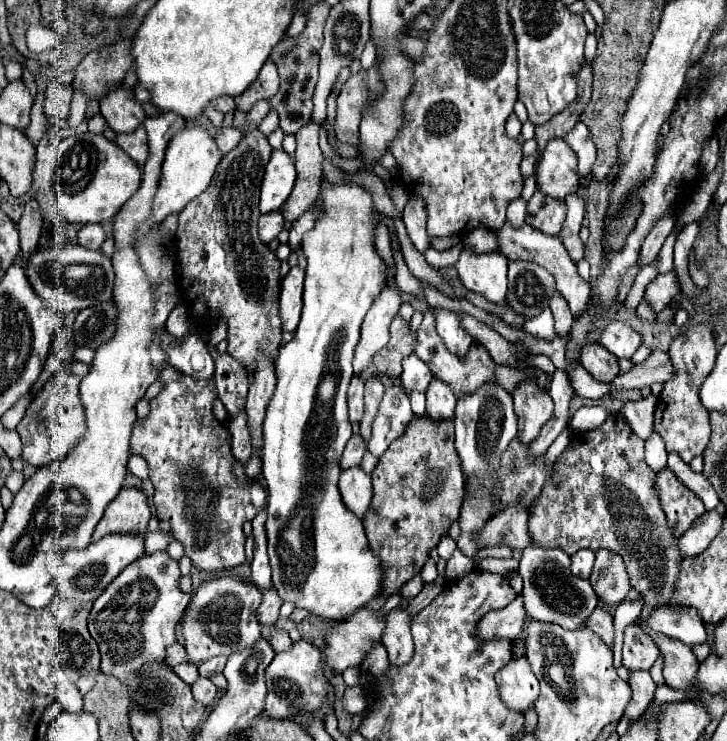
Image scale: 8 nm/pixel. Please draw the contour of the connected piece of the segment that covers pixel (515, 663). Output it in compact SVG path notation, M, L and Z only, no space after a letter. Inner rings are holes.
M512 659L496 673L496 683L502 701L514 711L526 711L538 697L538 679L534 677L528 659Z

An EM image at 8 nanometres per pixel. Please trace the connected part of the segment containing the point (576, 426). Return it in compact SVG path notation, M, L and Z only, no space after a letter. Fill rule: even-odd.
M580 407L572 421L570 421L570 429L574 433L580 433L580 431L590 431L594 427L600 427L604 421L608 419L608 411L602 409L602 407Z

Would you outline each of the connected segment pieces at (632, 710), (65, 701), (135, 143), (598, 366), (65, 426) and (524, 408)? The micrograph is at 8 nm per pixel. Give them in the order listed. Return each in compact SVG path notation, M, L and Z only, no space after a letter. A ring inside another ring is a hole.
M632 671L630 679L628 679L628 685L632 689L632 697L630 697L630 703L626 705L626 717L630 721L636 721L644 715L644 711L654 701L656 683L652 681L648 671Z
M66 683L64 689L60 693L56 693L56 699L62 703L62 707L70 713L78 713L84 711L84 701L82 701L82 693L78 691L76 685Z
M140 127L138 131L134 131L134 135L116 135L116 143L142 167L150 155L148 151L148 137L146 137L146 129Z
M598 343L584 345L580 353L580 363L596 381L602 383L610 383L618 375L618 359Z
M64 363L64 369L56 373L44 387L42 391L34 397L30 403L26 415L18 423L18 433L22 439L22 459L26 463L32 463L36 467L50 465L58 459L62 459L70 447L80 437L74 437L74 431L82 429L82 407L80 407L80 397L78 397L78 385L80 377L72 375L70 363Z
M534 377L524 379L512 393L514 413L518 417L518 439L530 443L554 415L554 401L546 389L540 389Z

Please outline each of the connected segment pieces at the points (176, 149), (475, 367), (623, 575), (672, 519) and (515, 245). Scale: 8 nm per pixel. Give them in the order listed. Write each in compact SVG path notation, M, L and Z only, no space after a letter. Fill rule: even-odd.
M192 127L192 129L182 129L178 135L172 137L166 149L166 157L162 163L162 175L158 181L158 189L152 201L152 213L144 225L140 225L136 231L138 235L146 235L152 227L162 223L168 215L182 211L194 197L198 197L212 181L214 169L220 163L222 155L214 143L214 137L202 127Z
M426 315L420 329L418 329L418 341L416 341L416 347L414 347L414 353L418 359L422 359L430 371L434 373L434 377L450 383L454 387L454 393L456 397L460 395L466 395L466 393L472 393L478 389L478 385L482 383L490 383L490 381L496 381L494 377L494 363L490 359L490 355L486 353L486 349L482 349L482 345L476 345L468 351L468 357L466 359L458 359L456 355L452 355L446 345L442 343L442 337L438 335L436 331L436 325L434 325L434 317L432 315Z
M608 549L596 551L596 563L588 581L592 583L596 595L606 603L624 601L630 589L630 581L622 557Z
M670 469L656 473L654 489L660 497L668 529L674 537L682 537L682 533L686 533L686 529L690 529L690 525L706 511L702 499L680 483Z
M508 223L502 227L502 231L496 233L498 235L498 243L500 243L500 253L506 255L510 261L512 259L524 259L524 261L536 261L540 267L548 269L554 277L556 277L556 289L562 293L562 297L568 301L572 315L578 319L582 317L588 309L590 309L590 301L592 301L592 289L590 285L578 275L576 265L572 263L572 259L566 255L566 249L562 247L562 241L558 237L546 235L542 231L536 231L530 225L522 225L520 229L512 229Z

